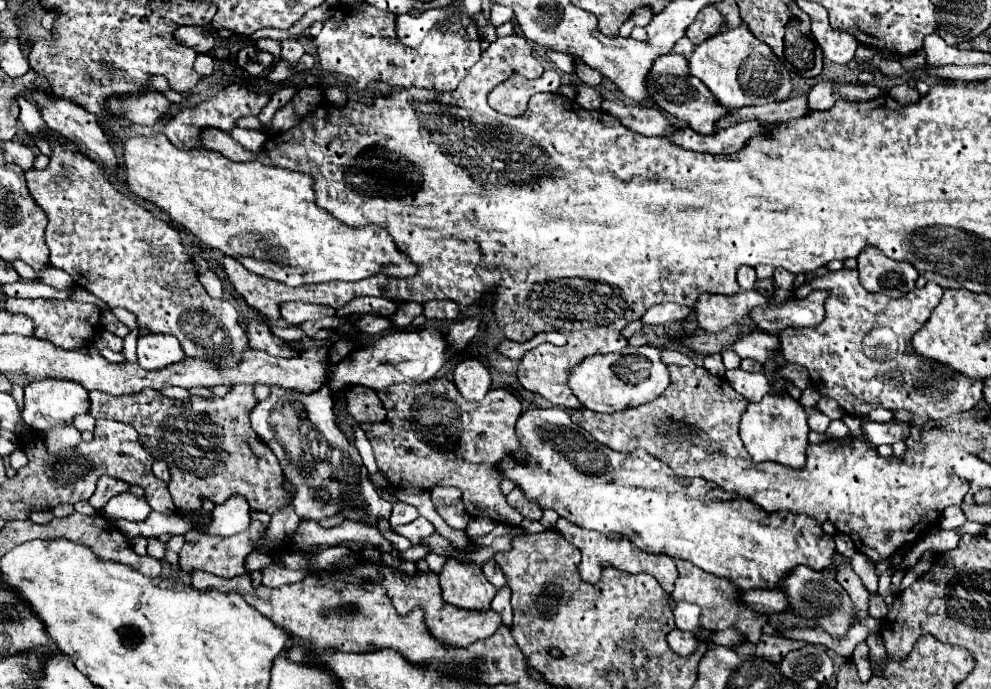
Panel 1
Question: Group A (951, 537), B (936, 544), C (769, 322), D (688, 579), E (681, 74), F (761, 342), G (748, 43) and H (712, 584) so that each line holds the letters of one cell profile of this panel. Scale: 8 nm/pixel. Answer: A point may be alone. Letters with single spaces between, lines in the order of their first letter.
A B
C
D H
E
F
G

